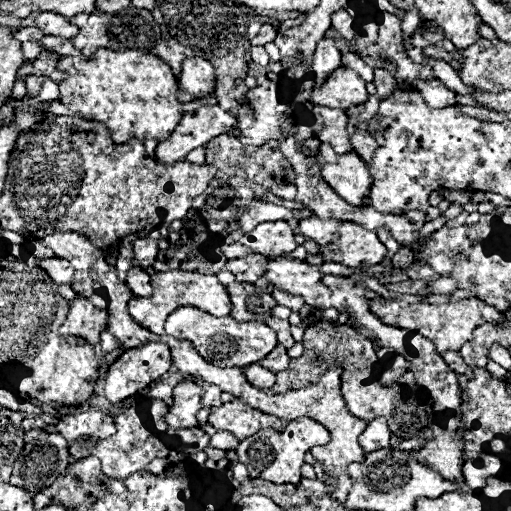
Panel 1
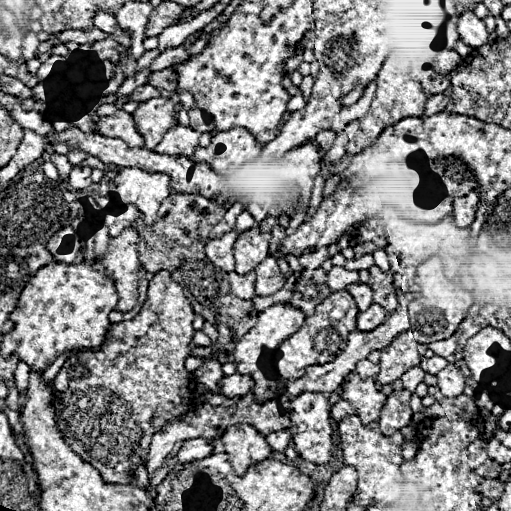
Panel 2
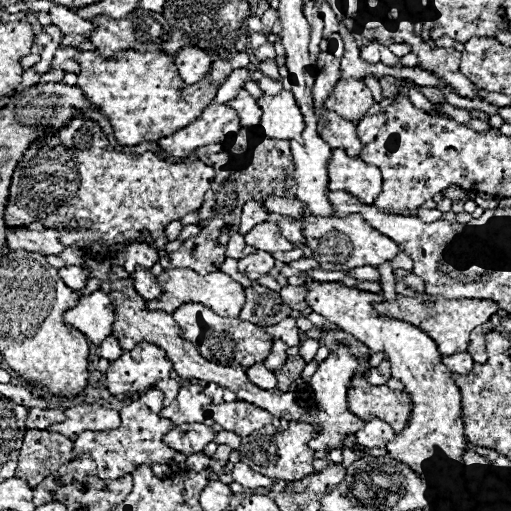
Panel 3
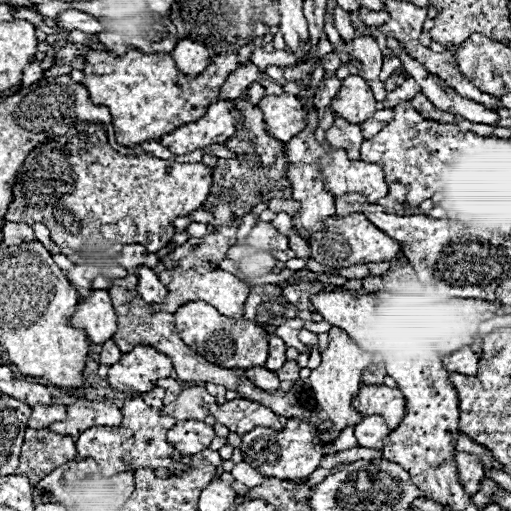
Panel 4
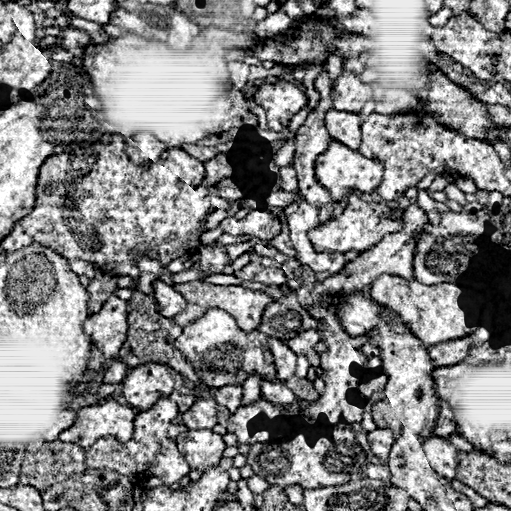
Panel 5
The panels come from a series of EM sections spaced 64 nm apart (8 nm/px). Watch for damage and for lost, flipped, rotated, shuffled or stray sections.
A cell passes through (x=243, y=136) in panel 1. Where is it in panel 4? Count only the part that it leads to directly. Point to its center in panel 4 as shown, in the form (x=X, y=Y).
(x=285, y=118)

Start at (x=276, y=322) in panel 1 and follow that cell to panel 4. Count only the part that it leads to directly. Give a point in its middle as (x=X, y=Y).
(x=288, y=331)

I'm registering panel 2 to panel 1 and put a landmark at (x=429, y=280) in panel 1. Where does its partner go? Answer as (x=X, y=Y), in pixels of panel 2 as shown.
(x=348, y=95)

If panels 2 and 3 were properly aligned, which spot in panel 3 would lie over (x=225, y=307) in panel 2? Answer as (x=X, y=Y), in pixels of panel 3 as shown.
(x=207, y=240)

